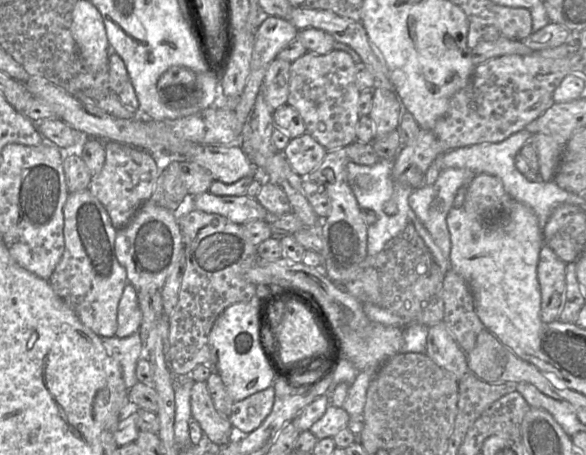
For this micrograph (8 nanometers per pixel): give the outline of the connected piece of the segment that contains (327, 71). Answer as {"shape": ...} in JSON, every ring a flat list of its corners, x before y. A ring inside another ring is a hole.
{"shape":[[332,50,327,54,305,53,290,64,289,93,287,105,294,107,301,115,306,133,310,134,329,152,353,143,356,140,359,113,360,91,355,82,355,63,352,57,341,50]]}

